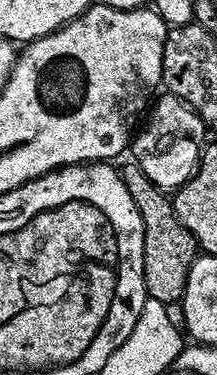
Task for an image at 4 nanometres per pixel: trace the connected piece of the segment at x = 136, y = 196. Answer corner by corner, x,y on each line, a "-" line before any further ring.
135,162
121,165
122,181
140,210
144,222
144,286
151,300
159,300
170,306
181,301
184,286
188,282
188,270
199,255
200,249
194,235
182,225
174,213
173,199
163,189
152,183
144,170

